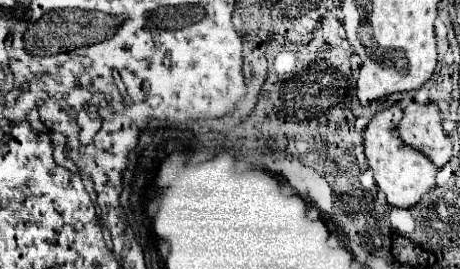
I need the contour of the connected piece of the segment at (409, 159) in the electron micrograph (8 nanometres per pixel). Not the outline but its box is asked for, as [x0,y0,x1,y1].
[364,107,438,209]

